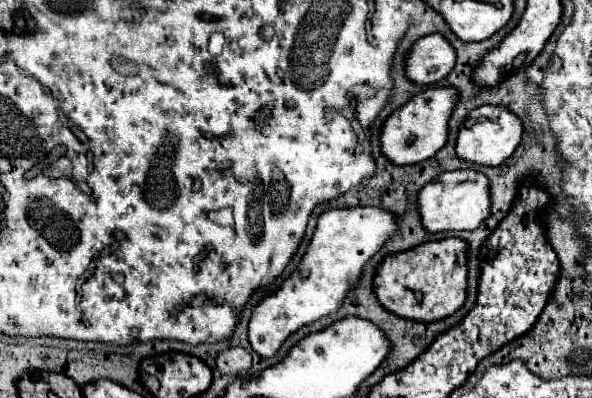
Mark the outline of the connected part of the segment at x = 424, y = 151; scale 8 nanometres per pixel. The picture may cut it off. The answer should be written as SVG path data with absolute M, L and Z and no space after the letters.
M432 86L416 94L408 104L396 110L382 128L382 152L394 164L418 164L426 158L432 158L448 142L448 120L452 110L460 102L460 92L454 86Z

